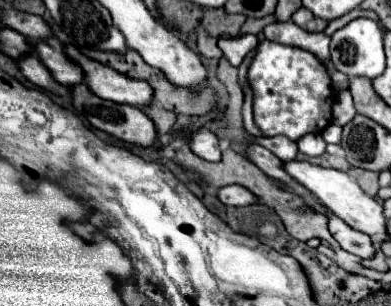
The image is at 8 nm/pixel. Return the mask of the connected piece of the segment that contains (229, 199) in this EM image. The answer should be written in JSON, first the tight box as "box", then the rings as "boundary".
{"box":[217,185,257,207],"boundary":[[[227,185],[227,187],[221,187],[217,191],[217,197],[225,205],[235,205],[235,207],[257,203],[257,197],[251,195],[251,191],[247,191],[247,187],[243,187],[243,185]]]}

